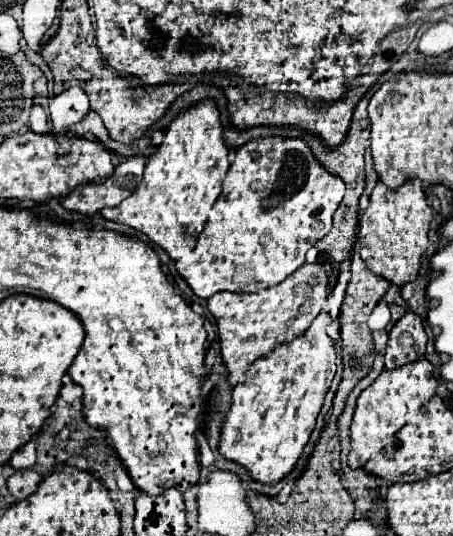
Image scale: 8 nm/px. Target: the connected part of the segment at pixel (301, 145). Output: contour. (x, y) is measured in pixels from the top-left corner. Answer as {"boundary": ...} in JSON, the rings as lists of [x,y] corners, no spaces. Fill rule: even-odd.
{"boundary":[[[258,137],[258,139],[252,139],[236,149],[234,161],[232,161],[228,175],[224,179],[224,185],[222,185],[222,193],[218,195],[216,201],[210,203],[210,207],[206,211],[208,221],[206,221],[202,233],[198,235],[196,247],[188,255],[184,255],[180,261],[176,261],[176,269],[186,279],[186,283],[192,287],[192,291],[202,299],[208,299],[218,291],[246,291],[248,293],[248,291],[260,291],[260,289],[278,285],[280,281],[284,281],[290,273],[294,273],[304,263],[306,251],[330,231],[332,215],[334,215],[338,203],[342,201],[342,197],[344,197],[344,181],[338,175],[332,175],[326,167],[320,167],[320,161],[312,155],[312,149],[308,149],[308,143],[304,139],[298,139],[298,137]]]}

